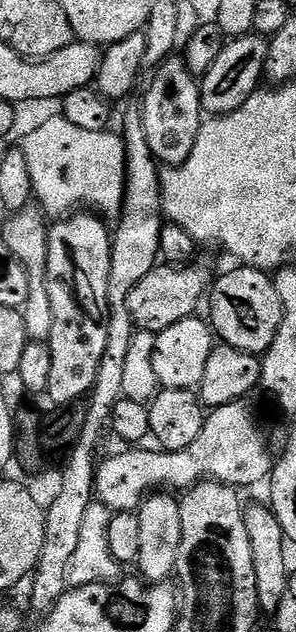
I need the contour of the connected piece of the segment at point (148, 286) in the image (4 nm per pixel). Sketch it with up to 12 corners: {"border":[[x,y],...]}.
{"border":[[158,264],[125,307],[156,336],[194,317],[208,268]]}

